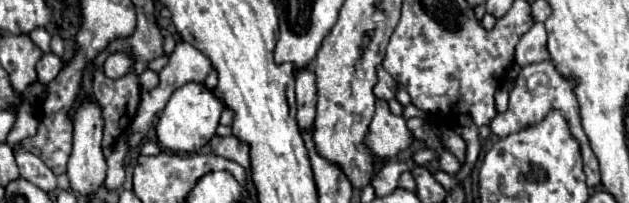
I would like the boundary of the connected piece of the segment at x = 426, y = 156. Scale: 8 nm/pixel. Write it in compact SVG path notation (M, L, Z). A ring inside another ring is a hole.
M427 148L416 151L412 156L412 159L417 165L425 165L432 160L438 159L438 156L434 150Z

